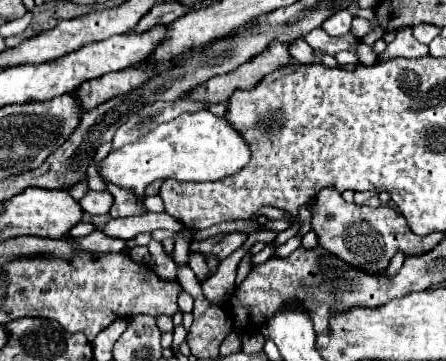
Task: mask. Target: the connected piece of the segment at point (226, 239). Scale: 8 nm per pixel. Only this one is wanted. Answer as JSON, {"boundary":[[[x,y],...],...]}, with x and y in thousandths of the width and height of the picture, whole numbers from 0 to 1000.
{"boundary":[[[516,643],[516,648],[489,648],[475,659],[462,659],[453,670],[430,670],[426,676],[426,704],[448,698],[457,715],[466,715],[466,704],[484,709],[489,720],[511,715],[525,693],[534,693],[543,676],[552,670],[552,648],[547,643]]]}

